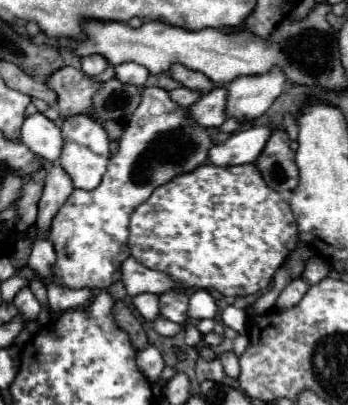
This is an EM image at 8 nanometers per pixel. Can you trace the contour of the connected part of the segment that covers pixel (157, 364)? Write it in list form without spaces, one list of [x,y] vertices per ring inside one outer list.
[[[147,345],[143,351],[137,353],[137,365],[143,371],[143,375],[155,383],[163,371],[163,357],[155,345]]]

